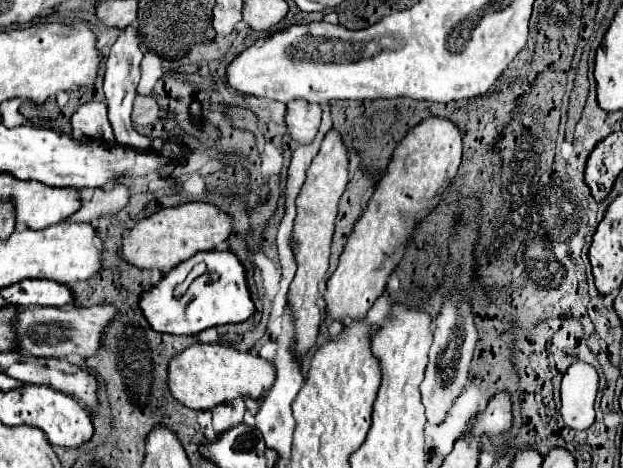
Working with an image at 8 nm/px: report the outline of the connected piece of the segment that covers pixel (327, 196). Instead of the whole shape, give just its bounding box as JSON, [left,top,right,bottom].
[289,130,349,356]

